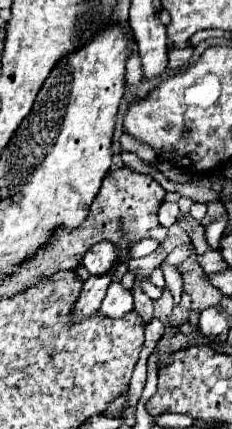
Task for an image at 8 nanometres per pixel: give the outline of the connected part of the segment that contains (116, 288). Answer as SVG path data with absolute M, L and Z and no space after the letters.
M114 279L108 287L108 293L106 293L106 299L102 301L100 311L106 317L122 317L132 309L134 309L134 299L132 299L130 289L124 289L122 283Z

